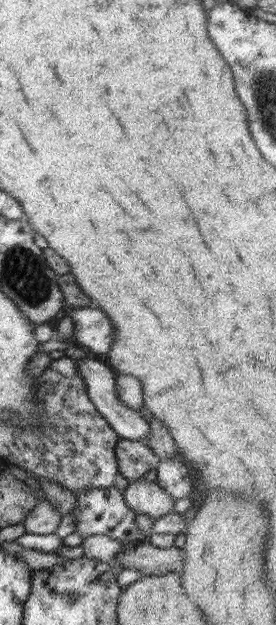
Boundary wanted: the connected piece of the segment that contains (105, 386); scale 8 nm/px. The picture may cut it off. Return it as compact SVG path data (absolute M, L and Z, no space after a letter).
M86 357L77 360L77 370L79 376L84 380L90 401L92 401L97 411L106 418L112 429L121 438L146 443L150 431L149 423L144 420L139 411L130 409L118 399L115 386L116 372L114 369L97 357L94 359Z

